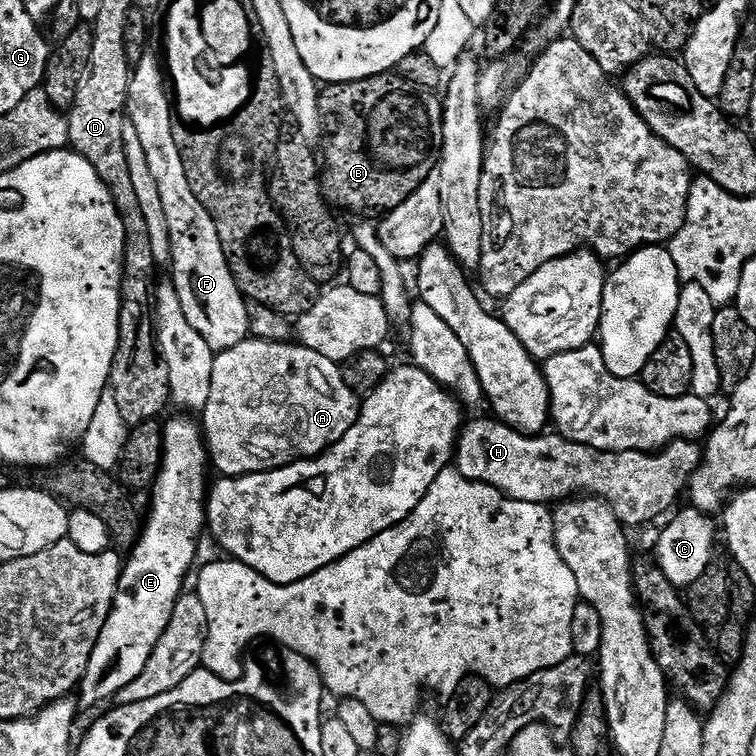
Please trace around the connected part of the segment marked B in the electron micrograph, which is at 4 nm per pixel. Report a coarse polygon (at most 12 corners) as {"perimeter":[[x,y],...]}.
{"perimeter":[[398,74],[320,94],[323,183],[352,212],[437,171],[444,105]]}

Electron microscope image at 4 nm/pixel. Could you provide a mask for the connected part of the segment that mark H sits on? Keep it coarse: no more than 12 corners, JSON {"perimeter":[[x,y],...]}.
{"perimeter":[[467,421],[455,471],[518,502],[577,494],[629,529],[677,507],[694,440],[603,452]]}

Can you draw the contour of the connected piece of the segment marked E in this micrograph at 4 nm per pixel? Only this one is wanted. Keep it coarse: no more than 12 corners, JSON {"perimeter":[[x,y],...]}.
{"perimeter":[[195,419],[163,425],[152,509],[120,570],[81,705],[130,686],[206,528]]}

